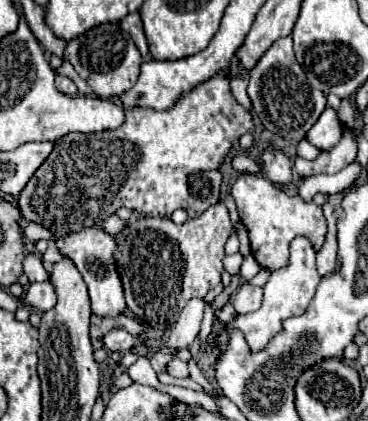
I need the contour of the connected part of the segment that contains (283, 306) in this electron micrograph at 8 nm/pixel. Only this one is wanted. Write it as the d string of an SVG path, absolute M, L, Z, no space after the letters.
M296 237L292 241L292 245L290 245L290 265L284 267L284 269L274 271L270 275L268 283L264 285L262 307L258 311L254 311L254 313L248 313L248 315L236 315L234 321L220 325L212 333L208 345L214 351L220 353L220 347L224 347L224 343L228 343L228 327L236 327L238 331L242 331L242 335L244 335L250 351L264 351L264 347L272 341L272 335L278 335L280 333L280 327L282 327L284 319L302 315L306 311L308 303L312 301L312 297L316 293L316 287L320 283L320 277L318 277L314 259L316 259L316 251L312 249L310 241L306 237Z

